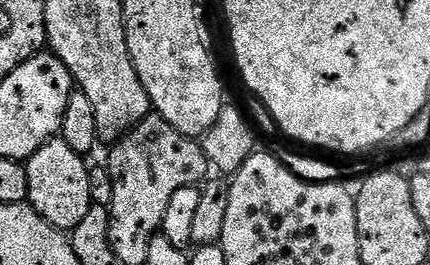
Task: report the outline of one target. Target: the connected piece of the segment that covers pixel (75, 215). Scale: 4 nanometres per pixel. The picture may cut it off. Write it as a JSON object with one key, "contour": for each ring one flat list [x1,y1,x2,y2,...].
{"contour":[[60,137,48,140,45,145,31,157,25,160,28,173,28,202,30,206,56,229,67,233,73,231,80,221,84,221,90,202,90,167,83,156,78,155,72,145,68,145]]}

